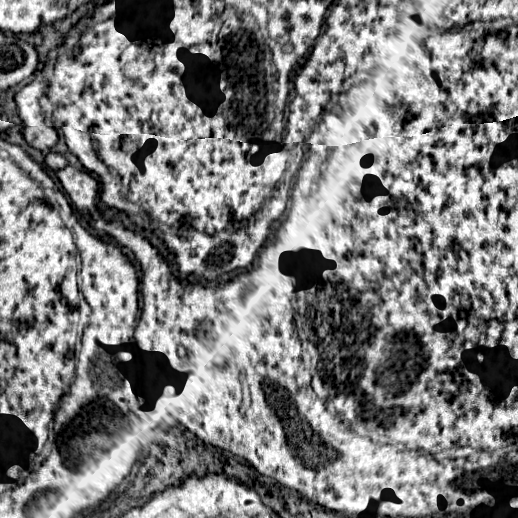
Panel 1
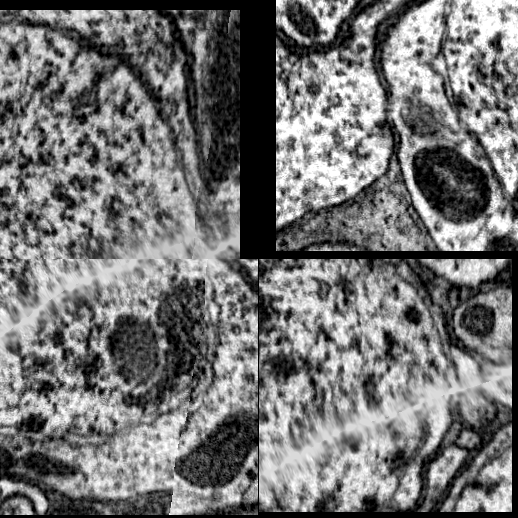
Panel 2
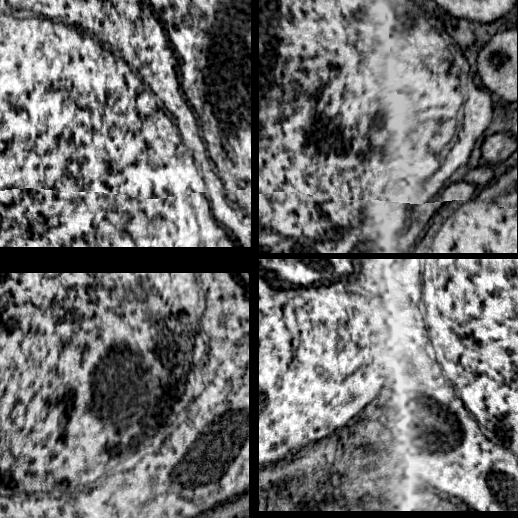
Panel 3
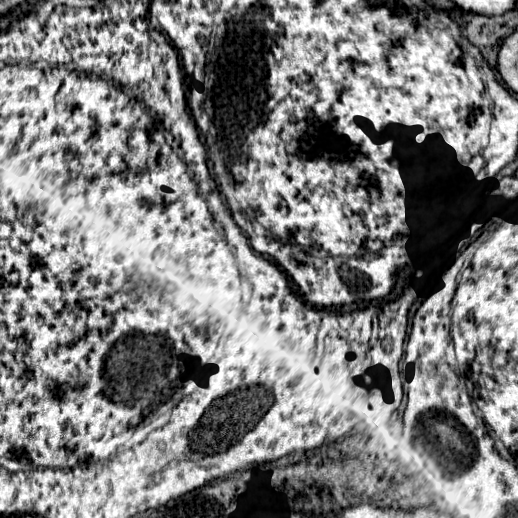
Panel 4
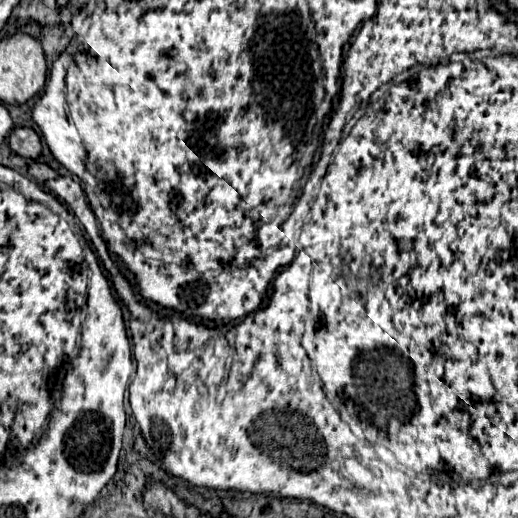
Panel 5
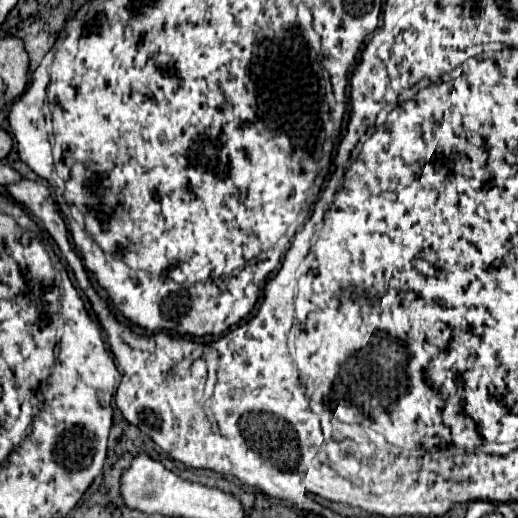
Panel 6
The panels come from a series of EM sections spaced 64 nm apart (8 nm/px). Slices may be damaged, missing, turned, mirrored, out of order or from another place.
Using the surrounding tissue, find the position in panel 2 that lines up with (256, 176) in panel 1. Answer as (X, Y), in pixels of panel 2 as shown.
(269, 448)

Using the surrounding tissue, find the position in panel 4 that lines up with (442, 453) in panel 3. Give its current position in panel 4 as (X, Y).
(455, 477)

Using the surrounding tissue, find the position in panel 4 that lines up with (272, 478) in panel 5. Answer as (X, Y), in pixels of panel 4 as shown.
(242, 451)

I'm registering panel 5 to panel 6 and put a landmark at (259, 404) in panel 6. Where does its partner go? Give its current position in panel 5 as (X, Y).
(275, 401)

